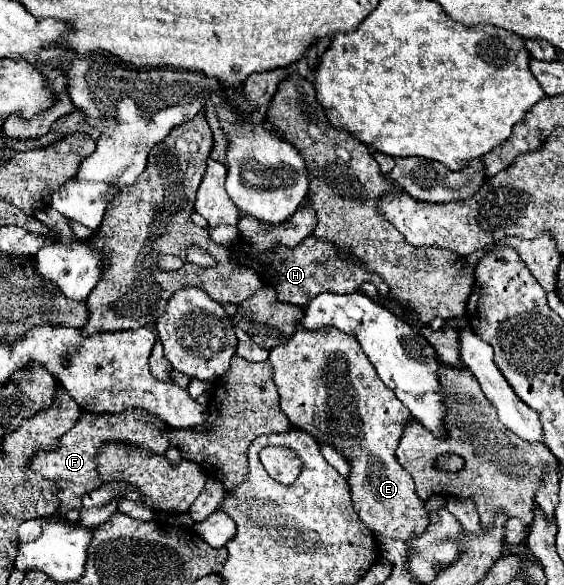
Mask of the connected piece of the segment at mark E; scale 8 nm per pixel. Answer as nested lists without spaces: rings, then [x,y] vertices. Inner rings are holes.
[[[299,327],[289,343],[283,347],[275,347],[269,353],[269,363],[275,369],[275,385],[279,389],[281,397],[281,411],[287,415],[291,425],[295,429],[301,429],[309,433],[319,445],[339,447],[337,453],[347,461],[349,465],[349,477],[347,483],[351,487],[351,499],[355,505],[357,515],[361,521],[373,531],[373,535],[383,539],[401,539],[409,541],[415,535],[423,533],[429,525],[429,517],[425,511],[421,511],[423,501],[417,495],[413,477],[407,473],[405,467],[395,457],[399,439],[405,431],[405,425],[413,419],[409,411],[399,403],[399,399],[389,391],[375,367],[369,363],[367,355],[361,351],[361,345],[353,335],[343,333],[337,327],[321,327],[315,331]]]

